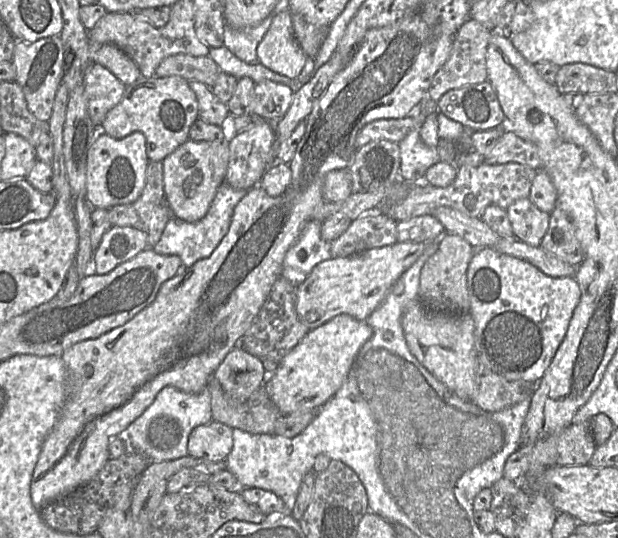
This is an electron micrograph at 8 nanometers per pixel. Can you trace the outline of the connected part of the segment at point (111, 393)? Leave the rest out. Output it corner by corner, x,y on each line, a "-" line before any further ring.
409,16
393,25
369,30
351,60
333,78
326,91
315,102
306,120
306,130
298,144
295,156
288,164
292,174
290,184
286,190
277,197
271,197
261,186
255,186
249,189
245,196
235,206
228,232
210,256
198,260
190,267
184,267
177,275
165,281
161,285
154,301
122,326
116,327
98,338
76,343
61,354
61,358
66,366
65,400
55,426
46,436
42,444
32,474
30,494
33,505
37,510
41,510
52,501
88,483
110,459
108,452
109,442
117,436
124,436
127,427
152,404
157,394
164,387
173,386
191,394
200,393
208,387
209,380
219,364
235,346
239,345
241,337
248,330
268,298
273,284
282,273
286,252
296,242
305,224
309,220
313,220
312,213
314,209
324,200
322,189
326,175
333,170
349,168
358,150
355,145
356,137
365,125
379,119
405,118
423,98
428,96
428,90
434,75
449,58
453,37
454,35
434,34
428,25
418,16

